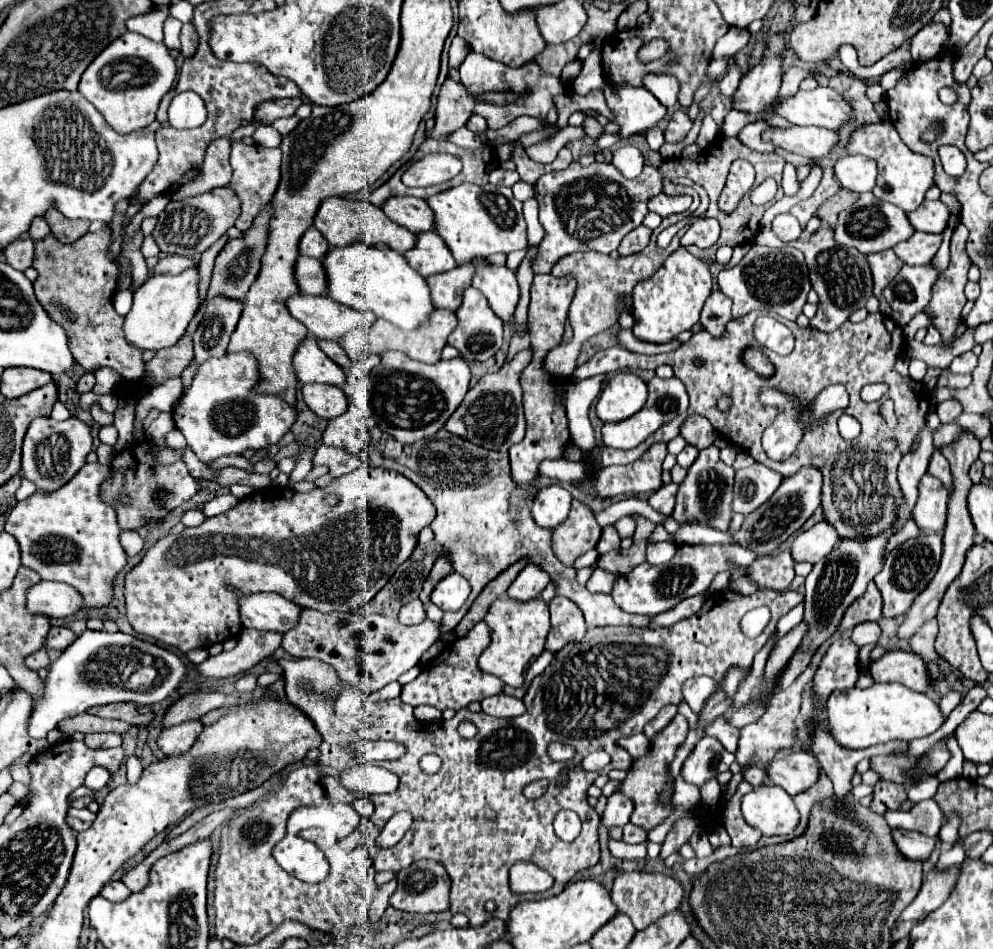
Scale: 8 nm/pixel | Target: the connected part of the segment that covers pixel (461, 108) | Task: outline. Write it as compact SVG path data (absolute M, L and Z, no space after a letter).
M448 78L438 96L438 106L436 106L436 124L432 130L426 130L426 138L434 140L448 140L448 136L462 128L468 118L472 116L474 108L474 98L466 92L464 84L454 82Z

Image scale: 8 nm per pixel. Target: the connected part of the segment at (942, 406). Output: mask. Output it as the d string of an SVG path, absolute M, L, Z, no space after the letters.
M946 400L938 404L936 412L942 424L950 424L950 422L956 422L956 418L962 414L962 406L958 400Z

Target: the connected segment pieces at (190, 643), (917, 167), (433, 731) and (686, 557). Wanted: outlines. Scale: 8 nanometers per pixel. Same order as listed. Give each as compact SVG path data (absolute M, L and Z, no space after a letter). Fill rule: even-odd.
M362 464L334 478L326 488L314 488L310 492L270 486L252 492L232 510L208 518L196 528L160 538L146 552L142 562L126 574L126 618L138 634L188 652L194 648L208 648L214 642L224 642L240 634L240 596L228 590L226 584L236 586L240 594L274 592L302 608L312 608L322 614L354 612L372 600L386 586L396 568L412 556L420 530L426 528L434 516L434 504L414 482L398 472L372 464ZM328 492L340 496L338 506L324 504Z
M888 122L880 124L868 124L860 128L848 146L850 154L862 154L868 158L874 158L878 162L878 182L874 186L874 196L878 200L890 202L898 208L902 208L906 214L914 212L922 202L924 194L930 186L934 186L934 160L930 156L914 154L906 144L902 144L896 128Z
M722 590L722 592L712 592L706 598L706 604L692 616L668 626L668 628L634 628L634 626L608 626L604 628L604 646L598 642L574 642L568 644L564 652L558 654L556 662L548 670L548 680L544 684L538 684L538 676L530 682L530 688L526 690L526 696L522 698L526 704L526 712L518 718L492 718L484 712L472 714L466 708L458 710L452 720L438 720L438 722L420 722L414 718L412 708L402 704L400 698L388 700L388 702L378 702L372 706L370 716L360 720L360 722L350 722L348 718L338 718L334 716L334 700L322 700L320 692L322 688L336 688L338 678L326 664L318 664L318 660L280 660L280 666L284 668L284 678L286 678L286 696L288 700L298 706L302 712L306 712L316 728L320 730L324 742L320 744L320 764L332 766L338 772L346 770L346 742L350 740L394 740L406 746L406 756L396 760L396 762L378 762L378 766L394 772L400 780L396 792L392 794L372 794L372 802L376 804L376 812L372 818L390 818L396 812L408 810L414 816L412 828L404 834L404 838L390 850L374 850L374 840L366 842L368 854L374 860L376 872L390 870L390 872L400 872L408 868L412 862L422 860L422 858L434 858L444 864L452 878L452 892L450 892L450 912L452 914L466 914L470 918L470 926L482 926L490 918L500 918L508 920L510 910L518 906L524 900L538 900L538 898L550 898L554 894L560 894L564 886L580 872L586 868L592 868L600 860L600 844L598 844L598 826L600 818L596 810L586 802L586 790L594 784L596 776L608 774L612 768L618 770L628 770L632 764L630 754L626 752L624 746L620 746L622 738L628 738L632 734L642 732L642 728L658 714L660 708L674 704L680 706L684 702L682 696L682 684L692 678L692 676L710 676L718 684L726 678L728 670L732 666L738 668L750 668L756 652L768 642L772 632L776 630L778 620L788 614L794 606L798 606L804 600L800 592L786 590L786 592L774 592L774 590L762 590L754 592L750 596L742 596L734 590ZM758 606L768 606L772 610L772 620L766 626L764 634L758 638L750 640L742 634L740 630L740 620L742 616ZM300 682L310 682L318 694L306 694L298 684ZM468 720L478 728L478 734L474 738L462 738L458 734L458 726ZM550 742L564 742L576 748L574 760L568 762L552 762L548 758L548 744ZM594 750L606 750L610 754L610 764L602 768L600 772L584 772L580 768L580 762ZM424 754L436 754L442 758L442 768L436 774L424 774L420 768L420 758ZM568 768L566 784L558 784L558 776L562 770ZM538 778L548 778L550 786L544 796L536 800L526 800L522 794L522 788L530 784L532 780ZM558 810L572 810L578 814L582 820L582 832L574 842L562 842L552 828L554 816ZM514 862L532 862L542 870L548 870L554 878L554 886L548 892L540 894L514 894L508 884L508 870ZM492 900L496 904L496 912L486 912L484 904Z
M684 544L678 548L676 556L664 566L654 566L654 564L644 562L640 566L636 566L630 574L620 576L614 584L612 598L624 612L654 616L654 614L674 608L684 598L706 592L716 574L732 572L732 568L736 568L736 566L738 568L750 566L754 560L756 558L750 558L750 552L744 552L736 544L708 544L708 546Z

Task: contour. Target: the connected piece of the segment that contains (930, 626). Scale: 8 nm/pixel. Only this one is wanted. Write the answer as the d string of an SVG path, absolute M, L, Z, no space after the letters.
M936 618L928 620L912 638L910 638L910 646L912 650L922 656L930 668L930 674L932 674L932 680L934 680L934 690L938 690L938 682L942 680L942 674L938 672L938 666L936 666L936 660L938 660L938 654L934 652L934 640L936 640L936 634L938 634L938 622Z

